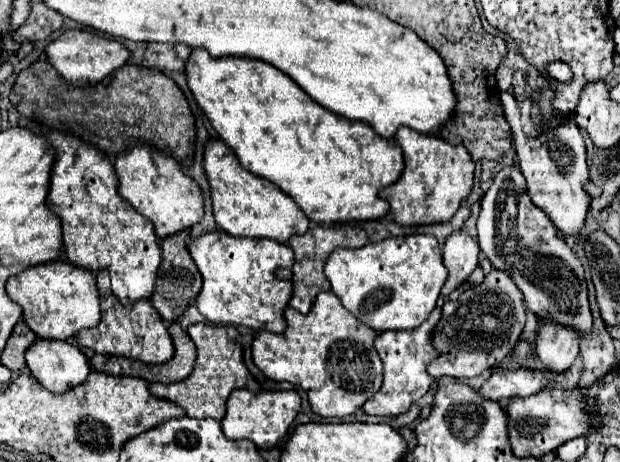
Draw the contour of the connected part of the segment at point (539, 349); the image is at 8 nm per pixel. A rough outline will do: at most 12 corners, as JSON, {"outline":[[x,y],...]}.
{"outline":[[539,320],[535,352],[549,372],[579,354],[571,328]]}

